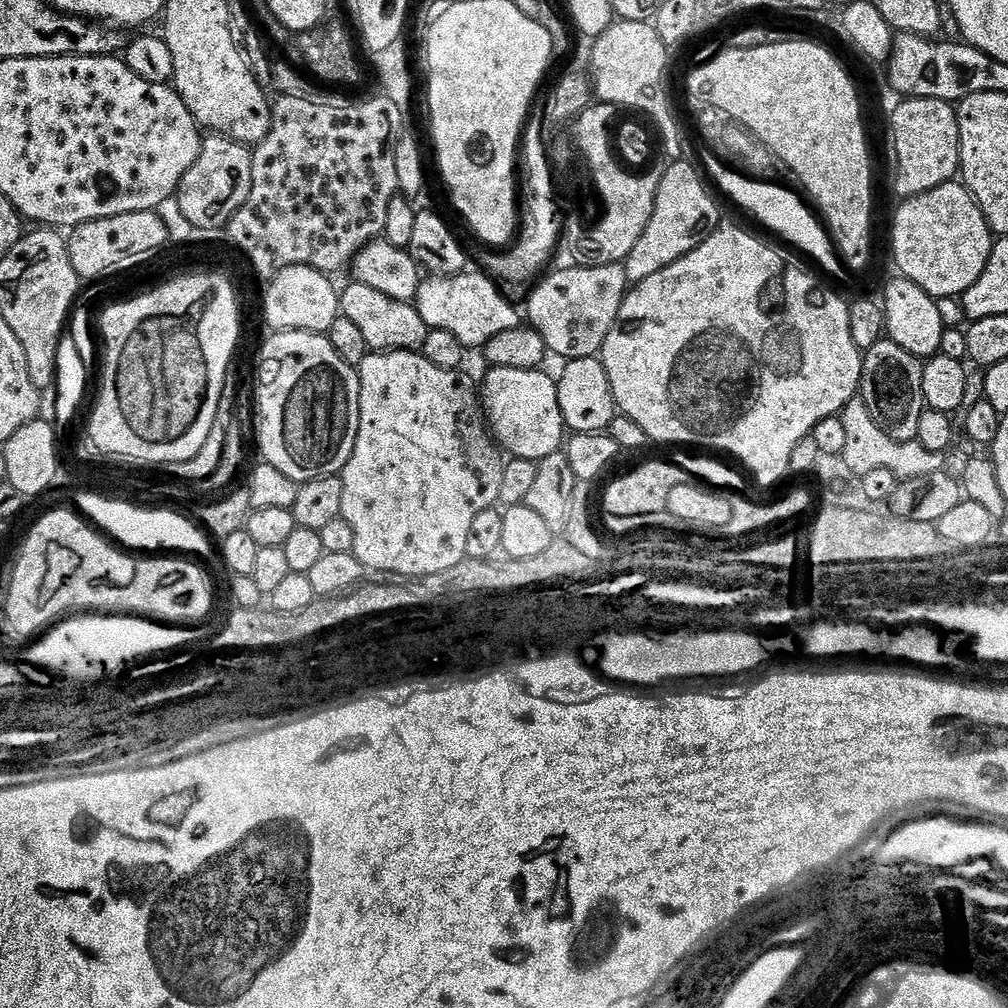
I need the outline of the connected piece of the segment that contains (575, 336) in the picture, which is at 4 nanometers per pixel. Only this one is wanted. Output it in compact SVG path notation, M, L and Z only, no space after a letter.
M623 263L594 266L593 268L569 266L569 268L562 269L561 272L551 272L549 271L531 289L533 292L532 297L528 300L527 323L536 328L538 334L542 334L542 342L546 342L549 353L553 357L561 356L561 361L567 362L596 356L604 347L606 334L610 334L610 330L618 318L618 310L624 305L624 297L630 287L630 282L624 273Z

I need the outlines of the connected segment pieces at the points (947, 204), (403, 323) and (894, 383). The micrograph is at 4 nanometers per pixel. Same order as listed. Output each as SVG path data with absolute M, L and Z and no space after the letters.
M949 182L938 186L934 190L929 192L923 192L917 196L907 197L903 201L904 204L896 212L896 217L892 220L892 256L896 259L896 264L900 267L898 270L899 275L906 279L910 279L915 282L922 290L929 293L929 295L937 298L941 296L963 297L966 290L970 290L970 286L974 286L974 282L978 282L978 278L982 278L982 270L986 270L988 265L988 259L992 253L992 245L994 243L994 233L992 227L986 222L986 218L982 214L982 210L976 204L976 199L968 193L967 188L960 182Z
M349 282L345 288L339 289L340 293L340 315L350 318L354 322L354 327L366 338L369 349L377 352L420 352L426 342L426 334L430 331L426 322L422 322L422 314L418 314L415 303L398 298L390 298L387 294L382 294L379 290L374 290L374 286L366 286Z
M881 338L877 344L870 346L863 353L864 361L862 362L862 378L860 379L859 399L863 400L866 410L890 434L892 440L915 440L918 434L918 421L922 419L922 414L926 410L924 395L922 394L922 370L924 365L919 356L907 353L889 338Z

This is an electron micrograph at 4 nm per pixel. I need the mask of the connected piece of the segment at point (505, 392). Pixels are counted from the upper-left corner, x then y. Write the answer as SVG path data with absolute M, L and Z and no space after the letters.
M489 367L487 371L488 373L484 376L484 384L482 380L482 407L486 423L497 445L509 457L537 462L550 454L561 451L566 440L566 429L562 418L562 406L558 406L556 380L548 377L540 368L510 370L509 368Z

